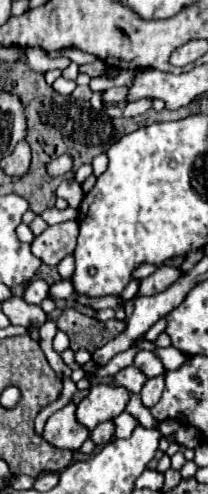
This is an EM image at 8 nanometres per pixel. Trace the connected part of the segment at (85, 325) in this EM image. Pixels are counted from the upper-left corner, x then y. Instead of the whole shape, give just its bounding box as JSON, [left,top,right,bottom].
[56,309,126,353]

